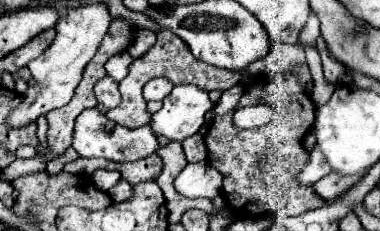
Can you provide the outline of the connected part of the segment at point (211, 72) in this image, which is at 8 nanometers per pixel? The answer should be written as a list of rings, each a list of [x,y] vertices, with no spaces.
[[[158,31],[156,45],[148,53],[144,53],[142,57],[138,57],[138,59],[134,59],[130,63],[128,75],[120,81],[122,101],[120,101],[118,107],[110,109],[106,113],[106,117],[112,119],[118,125],[130,127],[130,129],[138,129],[138,127],[150,125],[150,114],[147,112],[147,102],[143,97],[143,87],[146,85],[146,81],[150,81],[154,77],[166,77],[172,83],[182,83],[182,85],[192,83],[192,85],[198,85],[198,87],[202,87],[206,91],[214,91],[214,89],[226,91],[226,89],[230,89],[230,87],[240,83],[240,77],[236,77],[234,73],[228,73],[226,69],[218,69],[214,65],[208,65],[208,63],[192,57],[188,45],[184,45],[184,41],[180,41],[180,37],[176,37],[174,33]]]

